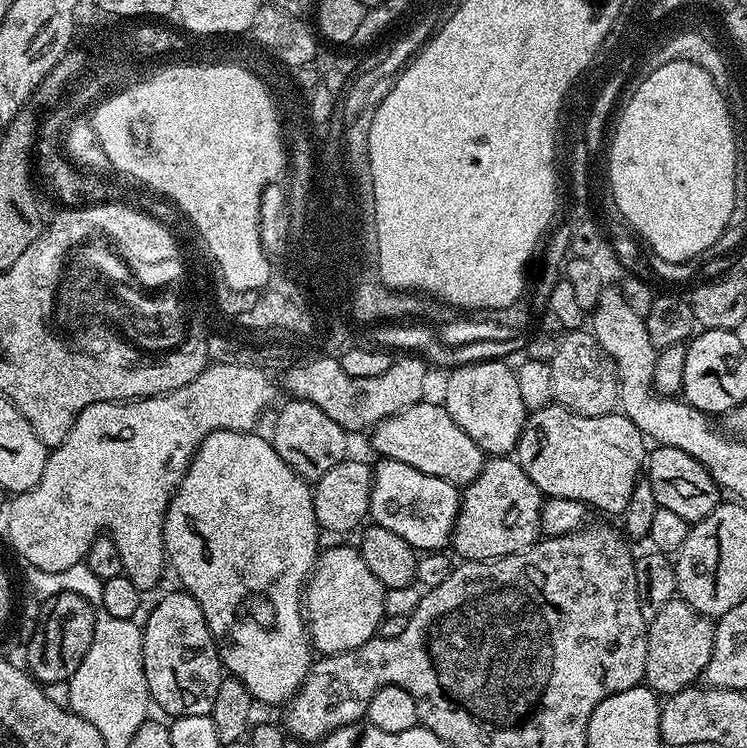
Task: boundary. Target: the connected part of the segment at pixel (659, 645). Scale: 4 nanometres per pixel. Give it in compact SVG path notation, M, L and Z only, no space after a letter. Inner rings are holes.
M679 598L666 602L658 614L648 621L646 642L647 687L661 697L667 698L683 688L691 688L703 677L714 650L715 623L709 617L698 614L685 600Z

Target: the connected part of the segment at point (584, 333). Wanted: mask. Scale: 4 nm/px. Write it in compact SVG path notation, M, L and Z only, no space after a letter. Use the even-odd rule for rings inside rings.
M572 330L561 340L554 358L548 364L552 400L583 416L601 416L617 411L620 402L620 383L612 359L598 346L588 330Z

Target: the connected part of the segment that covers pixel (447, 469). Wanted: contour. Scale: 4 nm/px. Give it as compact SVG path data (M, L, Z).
M421 402L410 406L390 418L386 418L381 424L377 424L370 432L372 448L377 452L377 457L394 462L406 462L406 466L414 466L414 470L422 470L422 474L442 478L457 486L467 486L482 470L486 454L474 442L474 438L470 438L470 434L466 434L466 430L462 430L462 426L458 426L458 422L454 422L454 418L450 418L443 403L428 403Z

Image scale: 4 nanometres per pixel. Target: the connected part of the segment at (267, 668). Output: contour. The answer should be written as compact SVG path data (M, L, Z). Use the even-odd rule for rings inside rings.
M218 430L211 432L197 448L192 461L184 475L184 481L180 483L164 515L164 555L167 563L176 571L180 579L179 587L188 592L202 606L202 614L210 626L210 634L216 643L216 649L220 652L220 663L227 675L246 686L246 690L252 695L253 701L264 704L277 704L283 706L296 691L302 687L308 672L314 663L314 649L308 635L308 625L302 607L304 590L308 577L312 575L321 551L320 536L322 529L314 518L314 502L312 501L312 488L309 481L297 474L280 457L278 450L274 450L271 439L267 435L259 436L259 431L235 432L234 430Z

